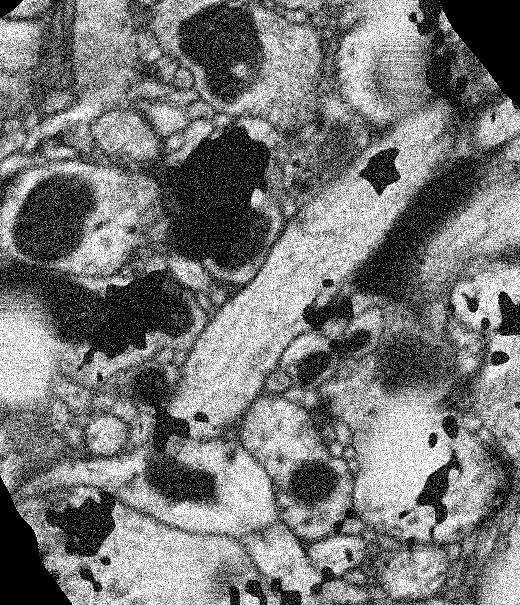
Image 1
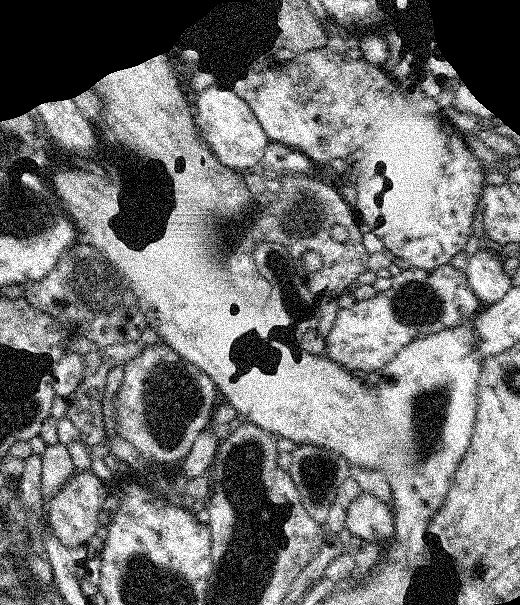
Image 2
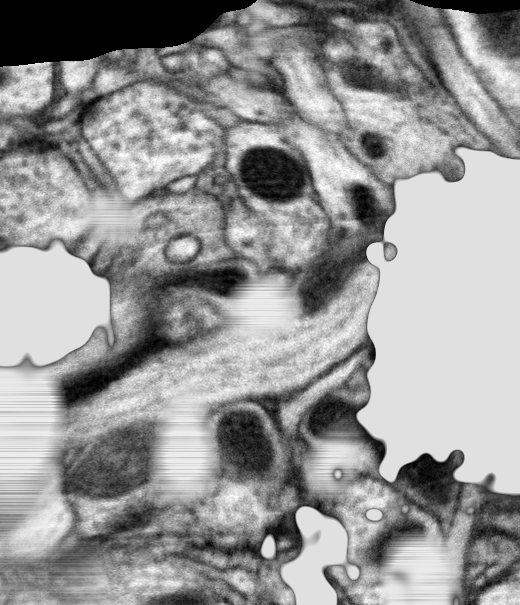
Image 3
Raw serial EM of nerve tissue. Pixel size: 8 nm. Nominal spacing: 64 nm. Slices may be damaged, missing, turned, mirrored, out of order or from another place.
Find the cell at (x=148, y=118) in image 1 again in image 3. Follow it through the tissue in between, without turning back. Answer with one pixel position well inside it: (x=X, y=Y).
(x=246, y=582)

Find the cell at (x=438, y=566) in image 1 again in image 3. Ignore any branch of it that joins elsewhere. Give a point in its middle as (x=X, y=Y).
(x=201, y=62)

